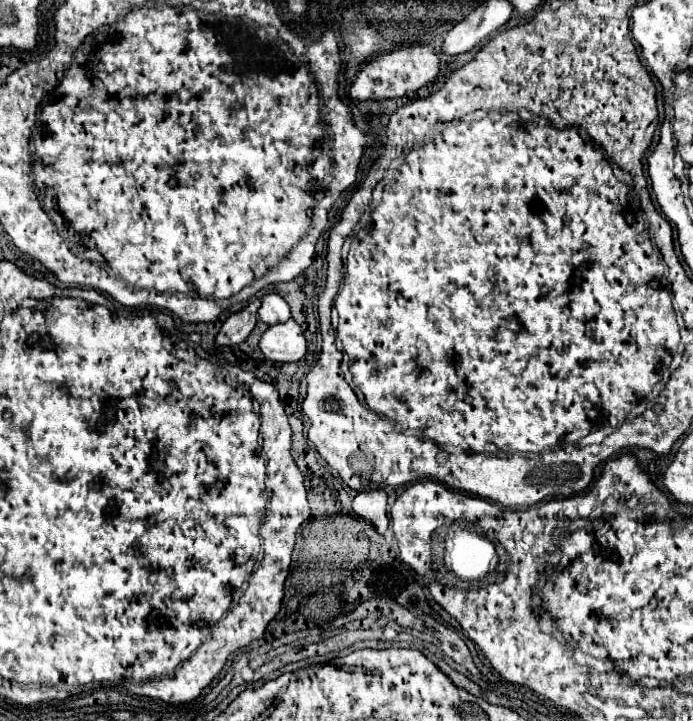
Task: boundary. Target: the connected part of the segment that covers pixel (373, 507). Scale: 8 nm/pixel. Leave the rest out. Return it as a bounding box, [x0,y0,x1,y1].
[352,490,388,534]

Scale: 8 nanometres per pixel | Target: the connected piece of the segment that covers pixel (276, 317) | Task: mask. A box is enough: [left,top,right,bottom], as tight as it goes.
[258,294,290,326]

